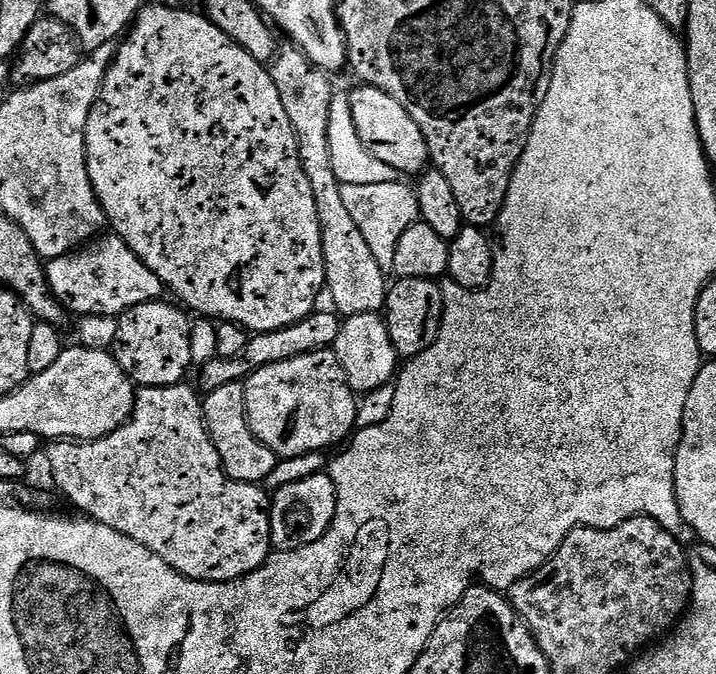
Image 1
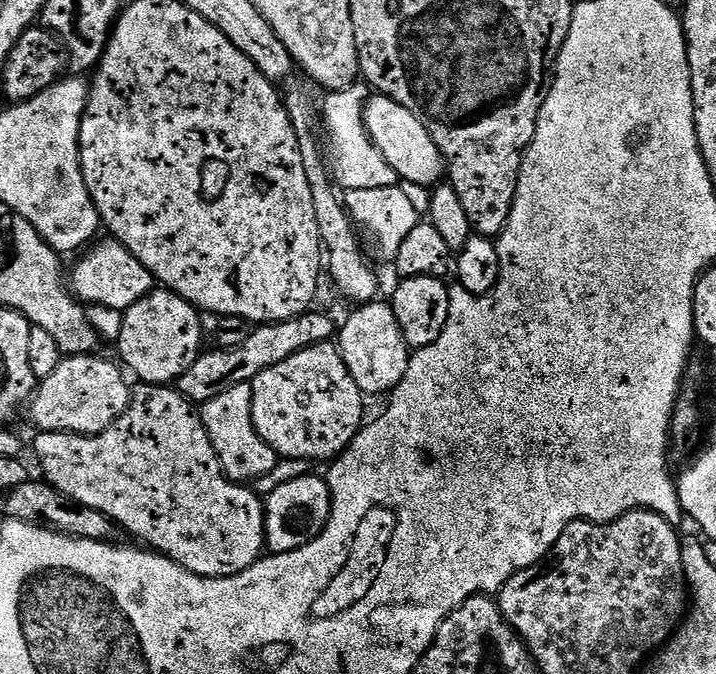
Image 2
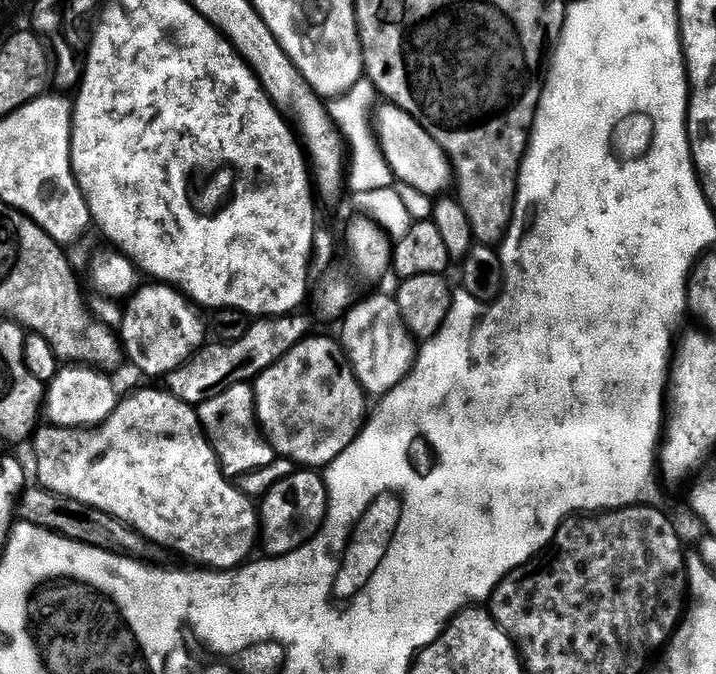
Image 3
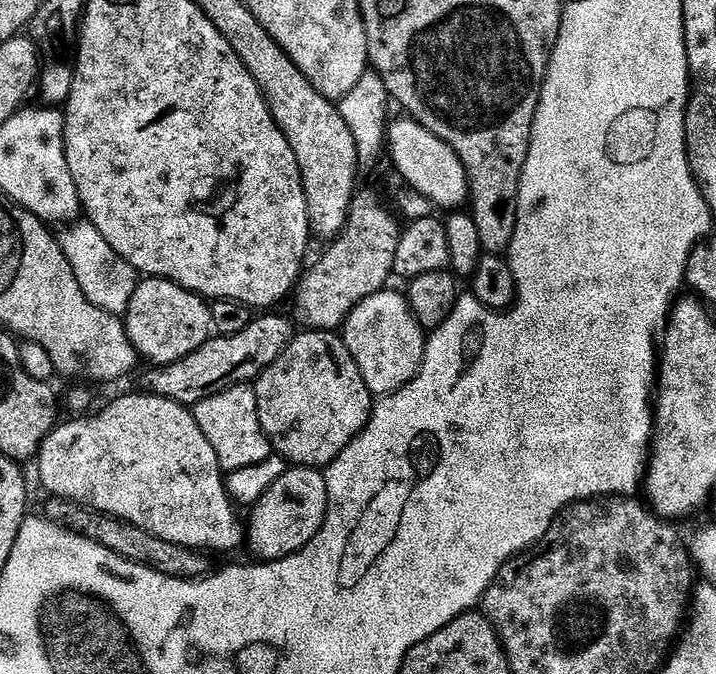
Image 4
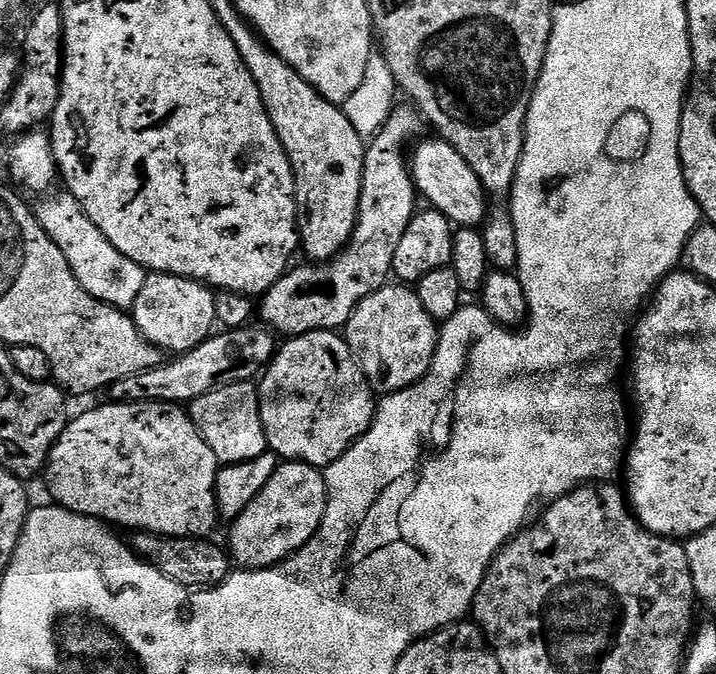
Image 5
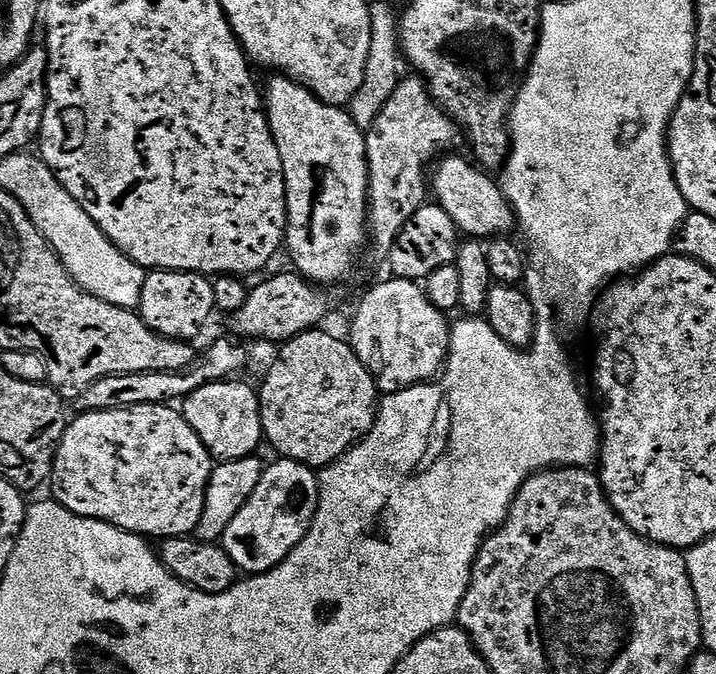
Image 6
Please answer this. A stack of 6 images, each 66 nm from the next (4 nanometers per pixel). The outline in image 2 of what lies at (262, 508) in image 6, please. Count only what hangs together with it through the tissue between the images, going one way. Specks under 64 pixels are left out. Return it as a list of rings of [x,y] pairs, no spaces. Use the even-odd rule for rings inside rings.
[[[309,474],[278,486],[264,500],[264,539],[269,553],[298,550],[309,544],[326,526],[332,509],[332,491],[323,475]]]

